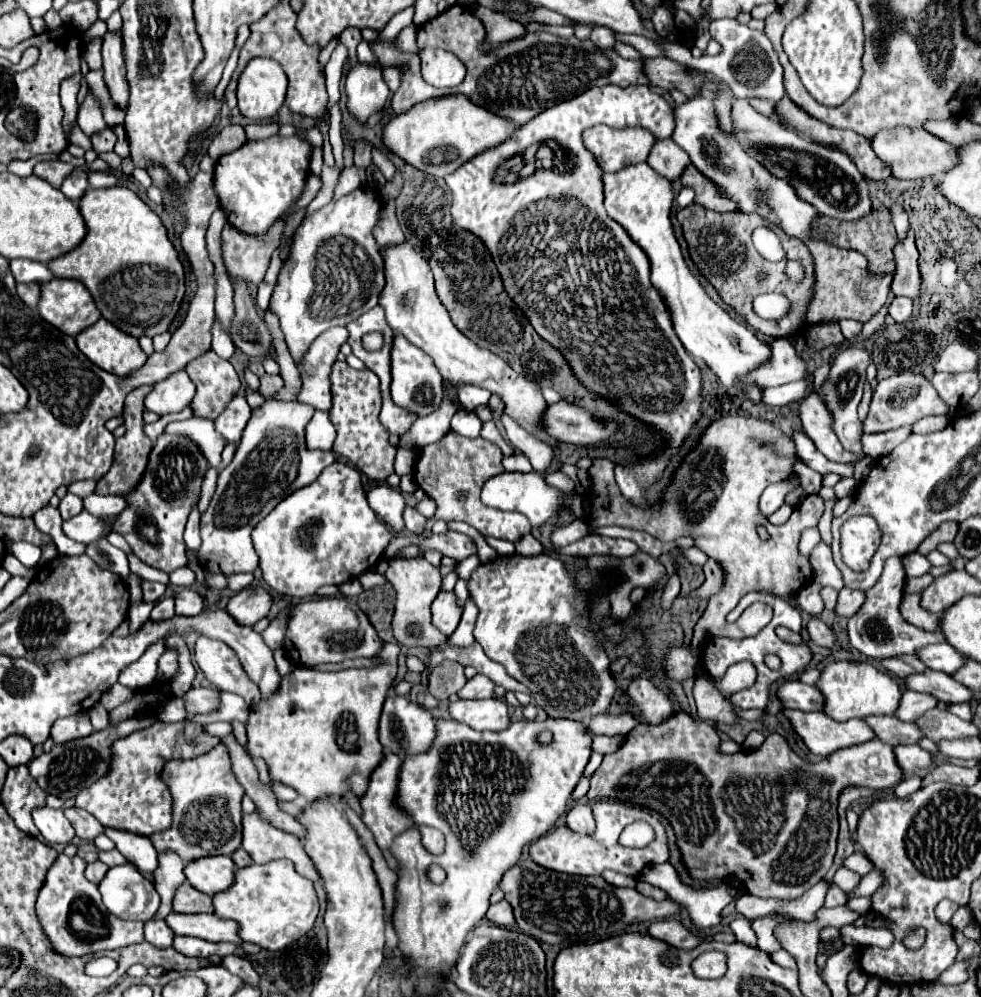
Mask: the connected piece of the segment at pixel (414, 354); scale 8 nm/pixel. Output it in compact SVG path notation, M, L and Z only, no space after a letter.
M396 333L394 335L394 345L392 345L392 401L398 407L416 411L416 413L432 413L438 407L438 401L442 399L442 377L438 369L434 369L434 363L430 357L412 345L404 335Z

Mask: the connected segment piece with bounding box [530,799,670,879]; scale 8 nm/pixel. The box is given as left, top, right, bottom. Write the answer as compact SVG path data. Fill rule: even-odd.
M602 799L602 801L592 805L592 811L594 811L594 819L596 819L596 831L592 835L580 835L568 827L556 827L532 843L532 847L530 847L532 861L536 861L538 865L542 865L546 869L568 873L568 875L592 875L592 877L596 877L604 869L612 869L612 871L618 871L618 873L634 877L634 879L642 873L642 869L646 865L668 861L670 851L668 851L666 829L660 823L660 819L656 819L648 809L632 805L632 803L622 803L616 799ZM640 819L648 821L654 827L656 841L644 849L632 849L632 847L620 845L618 837L620 837L622 829L634 821L640 821Z

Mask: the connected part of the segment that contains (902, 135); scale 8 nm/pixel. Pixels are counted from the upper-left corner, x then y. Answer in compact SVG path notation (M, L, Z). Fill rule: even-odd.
M900 125L898 129L884 129L878 131L872 137L872 147L878 153L882 161L886 161L892 169L892 177L898 179L918 179L918 177L930 177L934 173L942 173L942 169L950 169L954 161L954 147L948 145L946 141L930 135L924 129L910 129L906 125Z

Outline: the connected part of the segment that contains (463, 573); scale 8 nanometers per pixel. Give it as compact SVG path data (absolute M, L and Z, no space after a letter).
M477 554L471 555L467 559L463 560L459 564L457 572L458 578L464 580L469 579L471 572L474 571L478 565L480 565L480 560L478 559Z

